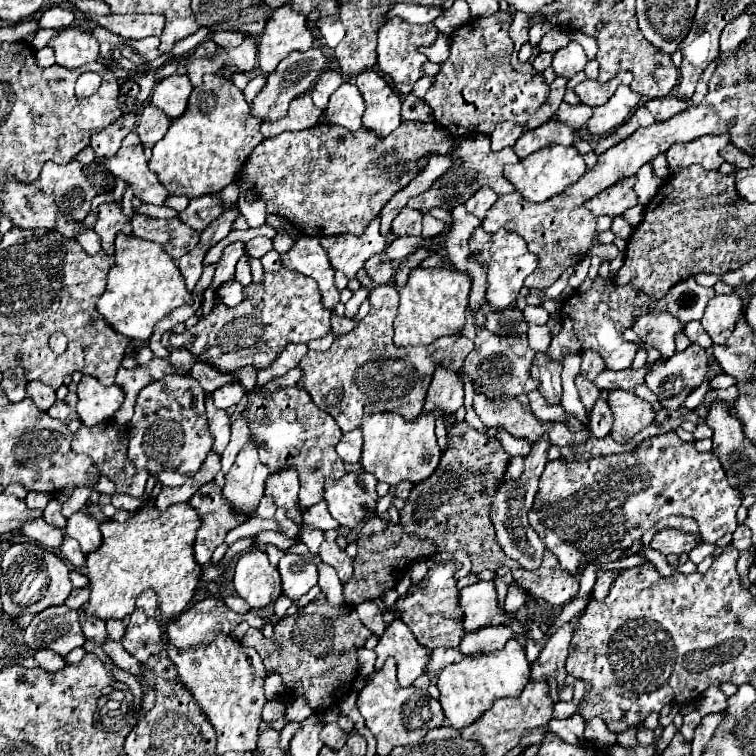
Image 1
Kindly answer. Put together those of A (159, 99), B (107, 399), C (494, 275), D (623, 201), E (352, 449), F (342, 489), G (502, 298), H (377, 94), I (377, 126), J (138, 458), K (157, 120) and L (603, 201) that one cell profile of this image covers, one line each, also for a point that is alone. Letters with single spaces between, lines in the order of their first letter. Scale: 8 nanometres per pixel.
A
B
C G
D L
E
F
H I
J
K

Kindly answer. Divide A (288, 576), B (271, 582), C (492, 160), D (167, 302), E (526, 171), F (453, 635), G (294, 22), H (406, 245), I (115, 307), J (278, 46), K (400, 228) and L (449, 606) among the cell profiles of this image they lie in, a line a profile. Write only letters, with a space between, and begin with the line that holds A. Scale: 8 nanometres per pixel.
A
B
C
D I
E
F L
G J
H
K

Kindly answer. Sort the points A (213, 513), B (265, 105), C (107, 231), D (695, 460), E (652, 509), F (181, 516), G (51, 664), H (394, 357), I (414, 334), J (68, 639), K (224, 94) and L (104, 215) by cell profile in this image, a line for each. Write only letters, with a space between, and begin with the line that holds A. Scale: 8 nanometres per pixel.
A
B
C L
D E
F
G
H
I
J
K

